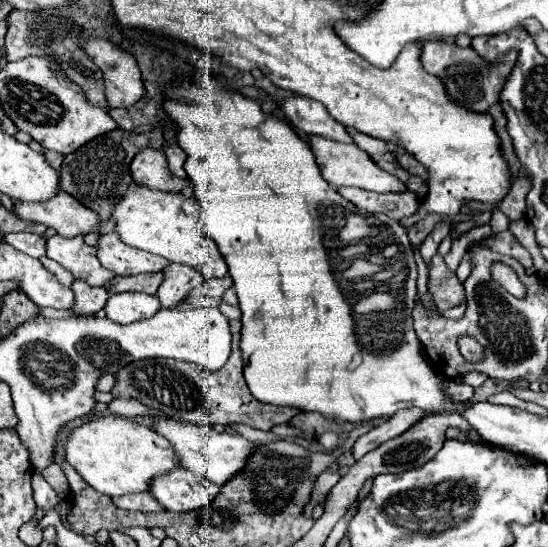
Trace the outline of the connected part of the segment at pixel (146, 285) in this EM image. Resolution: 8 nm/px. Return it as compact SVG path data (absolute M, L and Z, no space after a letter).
M146 273L146 275L132 275L132 277L120 277L116 275L106 289L110 293L120 293L120 291L140 291L148 295L156 295L156 289L162 283L162 273Z

